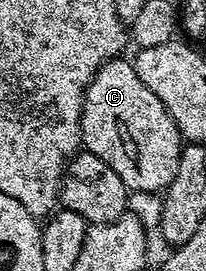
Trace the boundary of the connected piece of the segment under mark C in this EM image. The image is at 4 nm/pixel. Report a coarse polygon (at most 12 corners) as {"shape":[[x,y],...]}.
{"shape":[[130,60],[97,70],[81,131],[128,190],[173,183],[185,144]]}

